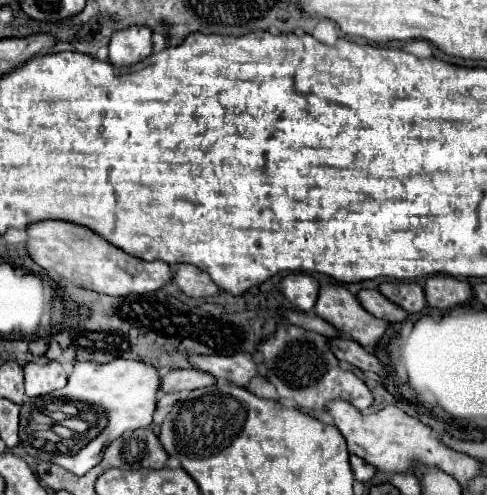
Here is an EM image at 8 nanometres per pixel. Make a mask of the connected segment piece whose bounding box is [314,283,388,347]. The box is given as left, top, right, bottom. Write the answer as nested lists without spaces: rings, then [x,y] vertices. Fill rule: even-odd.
[[[332,283],[320,285],[314,313],[344,337],[358,341],[362,347],[374,347],[388,327],[386,321],[366,313],[346,287]]]

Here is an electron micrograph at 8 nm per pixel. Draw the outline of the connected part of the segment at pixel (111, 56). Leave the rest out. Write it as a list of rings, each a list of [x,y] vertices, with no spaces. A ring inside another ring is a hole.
[[[128,27],[112,35],[108,45],[108,63],[114,67],[132,67],[152,53],[152,31],[148,27]]]

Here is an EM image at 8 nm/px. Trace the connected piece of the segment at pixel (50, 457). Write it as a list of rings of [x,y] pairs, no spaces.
[[[116,359],[116,361],[110,361],[106,365],[78,361],[74,365],[74,371],[68,377],[68,385],[64,389],[60,389],[58,393],[52,393],[52,397],[102,407],[106,417],[108,417],[108,425],[98,433],[98,437],[88,441],[88,445],[82,447],[78,453],[52,453],[46,449],[44,451],[42,449],[28,449],[28,451],[34,451],[34,457],[38,457],[42,461],[56,463],[56,465],[72,471],[74,475],[84,475],[88,469],[92,469],[94,465],[98,465],[102,461],[104,449],[114,439],[122,437],[122,433],[126,433],[126,431],[148,427],[152,423],[152,413],[156,409],[158,389],[160,389],[160,377],[152,365],[146,365],[146,363],[140,363],[134,359]]]

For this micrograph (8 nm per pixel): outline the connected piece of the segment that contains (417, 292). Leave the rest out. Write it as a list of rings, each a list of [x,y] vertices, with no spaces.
[[[382,283],[378,287],[378,291],[392,303],[400,305],[404,311],[408,313],[420,313],[426,307],[426,299],[424,299],[424,291],[420,283]]]

